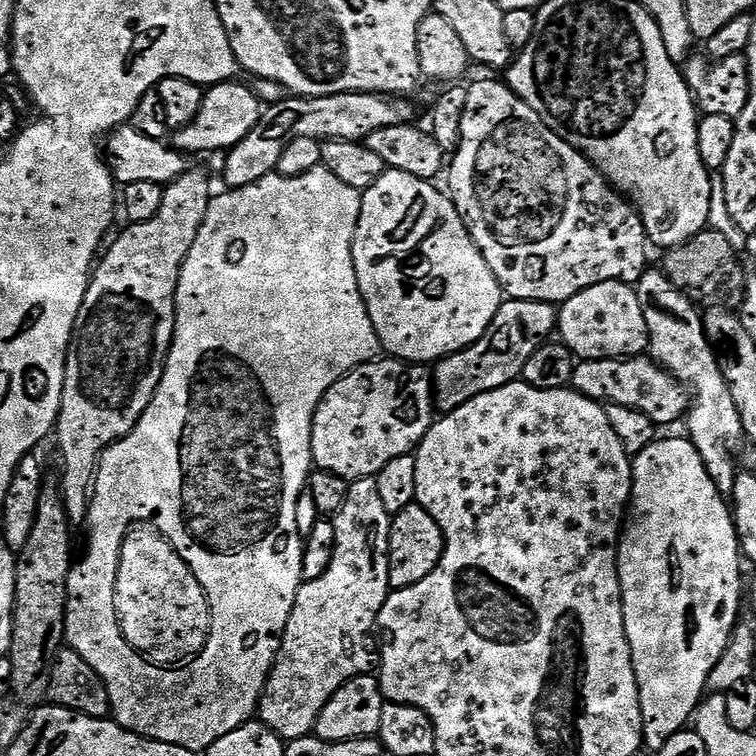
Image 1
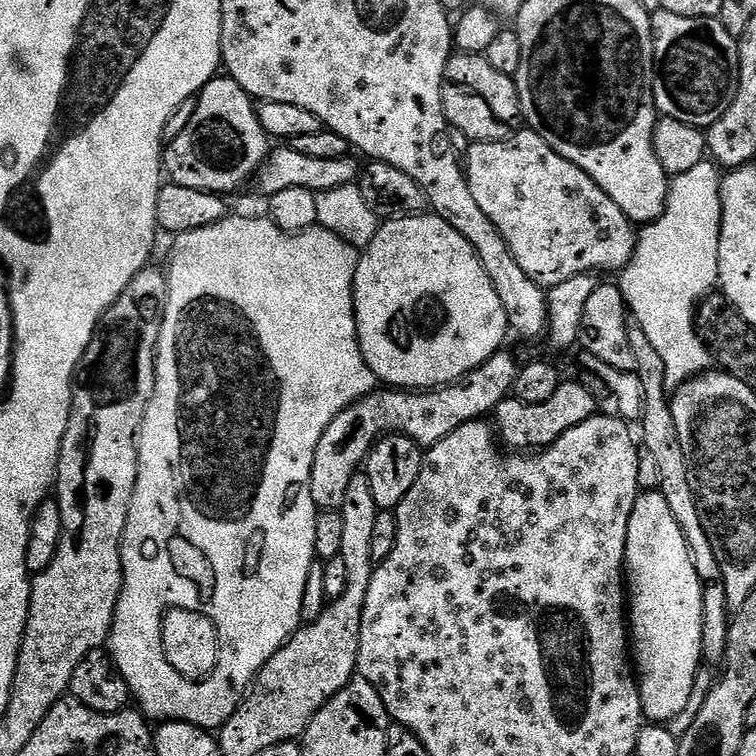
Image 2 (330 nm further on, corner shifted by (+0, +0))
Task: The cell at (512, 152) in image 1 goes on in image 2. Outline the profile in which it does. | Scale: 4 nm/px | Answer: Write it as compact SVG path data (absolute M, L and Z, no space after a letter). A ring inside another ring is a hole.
M517 130L504 140L469 143L466 175L470 194L474 194L474 202L478 202L482 214L494 222L506 246L510 246L510 254L514 254L518 266L530 274L538 287L547 290L585 274L616 274L632 260L632 221L626 218L626 214L622 214L622 210L618 210L618 206L614 206L612 199L583 170L574 166L574 162L559 156L538 133Z

